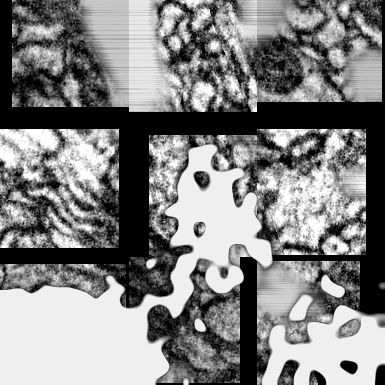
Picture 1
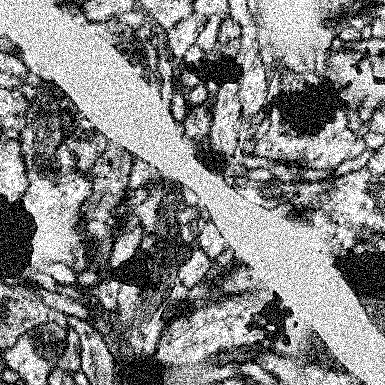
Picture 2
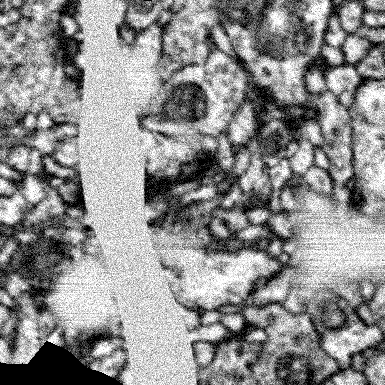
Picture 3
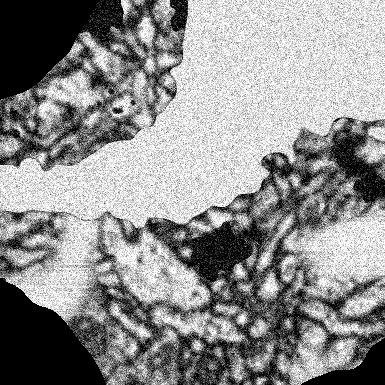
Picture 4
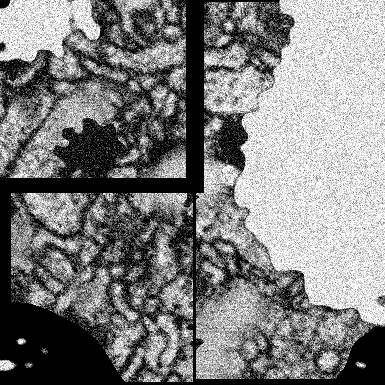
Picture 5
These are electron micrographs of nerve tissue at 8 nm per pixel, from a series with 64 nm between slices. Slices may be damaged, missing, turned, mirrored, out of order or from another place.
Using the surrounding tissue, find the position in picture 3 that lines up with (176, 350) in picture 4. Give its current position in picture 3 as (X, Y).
(290, 317)

